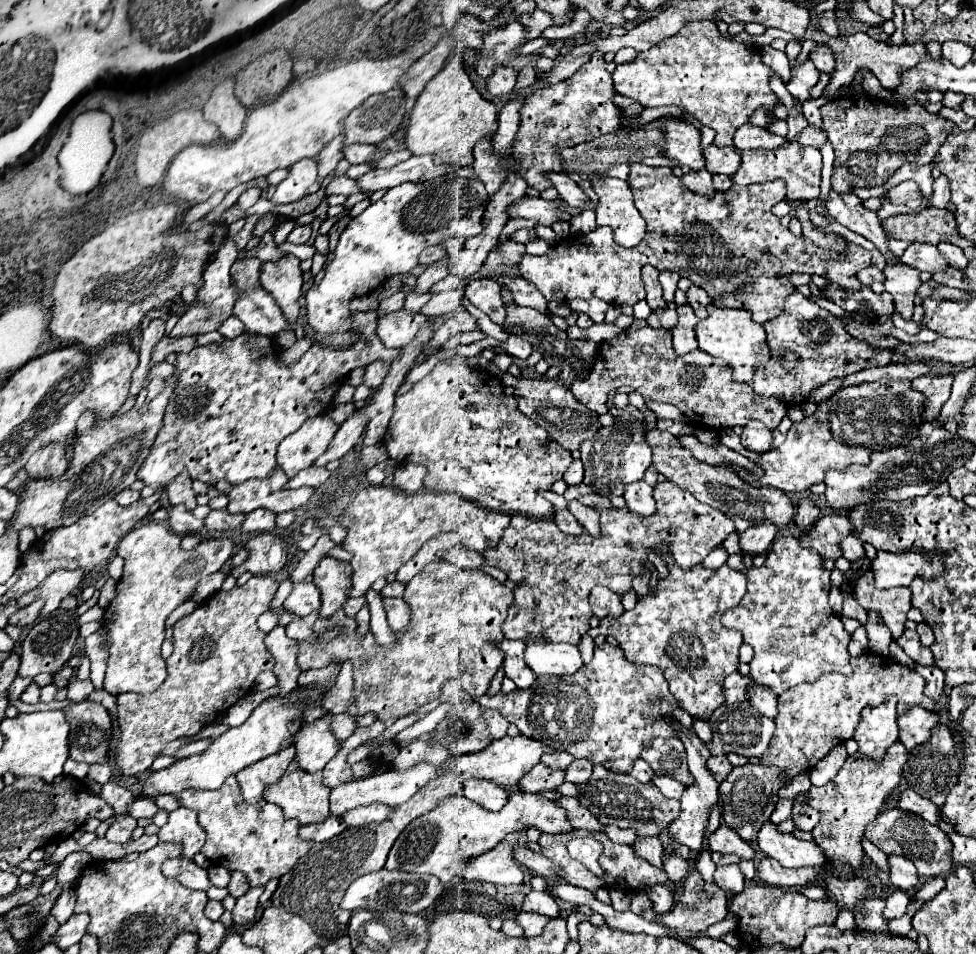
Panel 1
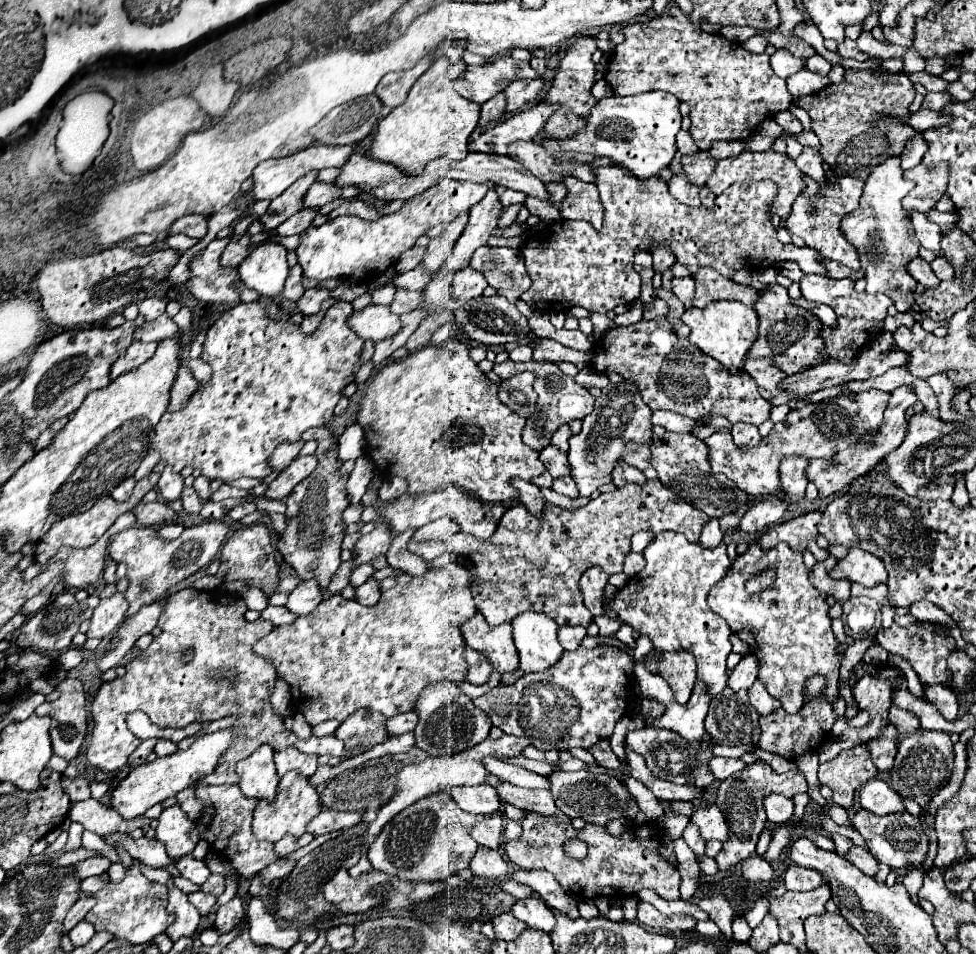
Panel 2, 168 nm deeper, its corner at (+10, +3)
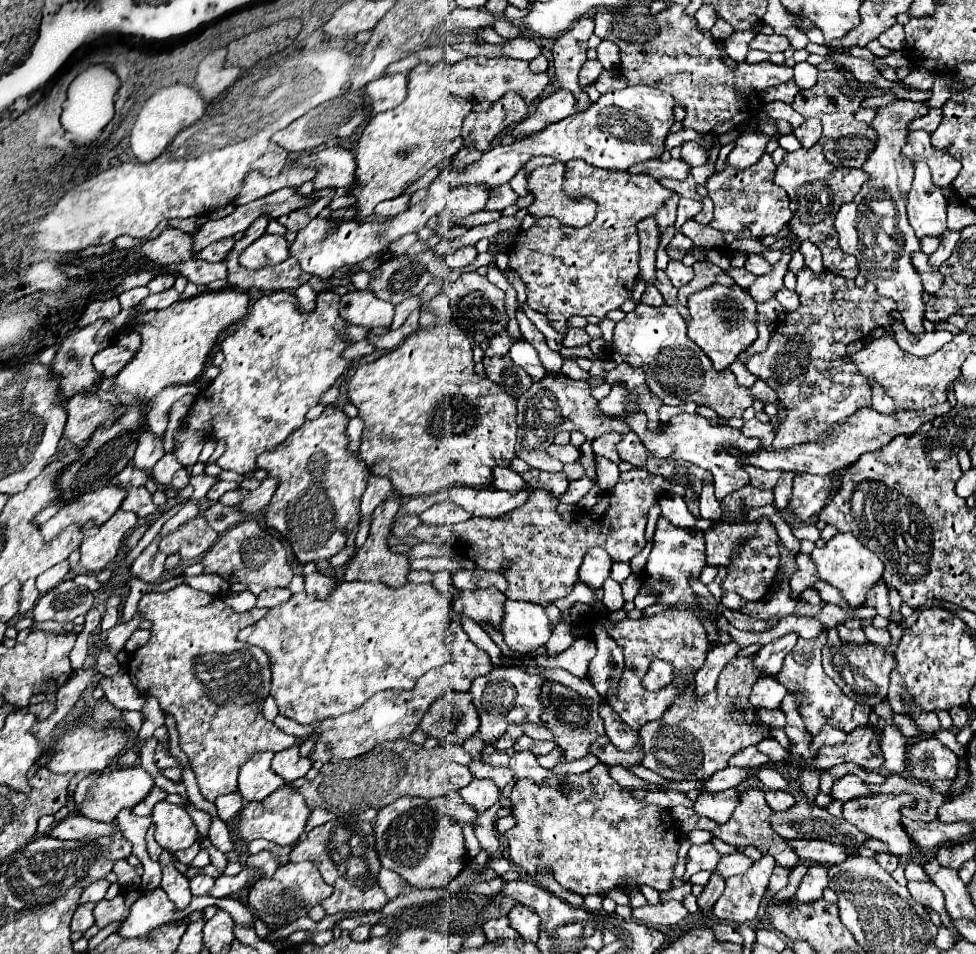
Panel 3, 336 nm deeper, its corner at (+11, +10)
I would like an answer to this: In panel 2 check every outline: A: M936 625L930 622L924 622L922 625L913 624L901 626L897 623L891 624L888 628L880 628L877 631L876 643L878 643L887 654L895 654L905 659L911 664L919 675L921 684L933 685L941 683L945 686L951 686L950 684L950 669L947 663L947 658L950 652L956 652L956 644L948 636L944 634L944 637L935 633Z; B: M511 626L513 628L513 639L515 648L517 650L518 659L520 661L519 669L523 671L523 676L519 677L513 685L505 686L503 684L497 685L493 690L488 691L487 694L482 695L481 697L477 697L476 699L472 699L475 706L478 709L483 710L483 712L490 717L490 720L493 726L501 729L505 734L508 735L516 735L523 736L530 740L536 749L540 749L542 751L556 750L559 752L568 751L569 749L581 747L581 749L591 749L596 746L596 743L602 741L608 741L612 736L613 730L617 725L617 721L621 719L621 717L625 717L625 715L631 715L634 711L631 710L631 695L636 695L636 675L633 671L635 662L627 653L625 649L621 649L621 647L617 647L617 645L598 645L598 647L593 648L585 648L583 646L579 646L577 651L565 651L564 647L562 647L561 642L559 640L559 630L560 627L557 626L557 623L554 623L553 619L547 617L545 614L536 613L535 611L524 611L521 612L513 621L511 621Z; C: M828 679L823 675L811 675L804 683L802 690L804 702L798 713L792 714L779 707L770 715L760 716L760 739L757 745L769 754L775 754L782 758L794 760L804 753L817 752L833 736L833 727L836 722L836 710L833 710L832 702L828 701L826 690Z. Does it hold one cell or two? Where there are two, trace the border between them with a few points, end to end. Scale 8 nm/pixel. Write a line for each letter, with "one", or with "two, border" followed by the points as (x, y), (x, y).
A: one
B: two, border (566, 652), (553, 666), (542, 671), (525, 673)
C: one

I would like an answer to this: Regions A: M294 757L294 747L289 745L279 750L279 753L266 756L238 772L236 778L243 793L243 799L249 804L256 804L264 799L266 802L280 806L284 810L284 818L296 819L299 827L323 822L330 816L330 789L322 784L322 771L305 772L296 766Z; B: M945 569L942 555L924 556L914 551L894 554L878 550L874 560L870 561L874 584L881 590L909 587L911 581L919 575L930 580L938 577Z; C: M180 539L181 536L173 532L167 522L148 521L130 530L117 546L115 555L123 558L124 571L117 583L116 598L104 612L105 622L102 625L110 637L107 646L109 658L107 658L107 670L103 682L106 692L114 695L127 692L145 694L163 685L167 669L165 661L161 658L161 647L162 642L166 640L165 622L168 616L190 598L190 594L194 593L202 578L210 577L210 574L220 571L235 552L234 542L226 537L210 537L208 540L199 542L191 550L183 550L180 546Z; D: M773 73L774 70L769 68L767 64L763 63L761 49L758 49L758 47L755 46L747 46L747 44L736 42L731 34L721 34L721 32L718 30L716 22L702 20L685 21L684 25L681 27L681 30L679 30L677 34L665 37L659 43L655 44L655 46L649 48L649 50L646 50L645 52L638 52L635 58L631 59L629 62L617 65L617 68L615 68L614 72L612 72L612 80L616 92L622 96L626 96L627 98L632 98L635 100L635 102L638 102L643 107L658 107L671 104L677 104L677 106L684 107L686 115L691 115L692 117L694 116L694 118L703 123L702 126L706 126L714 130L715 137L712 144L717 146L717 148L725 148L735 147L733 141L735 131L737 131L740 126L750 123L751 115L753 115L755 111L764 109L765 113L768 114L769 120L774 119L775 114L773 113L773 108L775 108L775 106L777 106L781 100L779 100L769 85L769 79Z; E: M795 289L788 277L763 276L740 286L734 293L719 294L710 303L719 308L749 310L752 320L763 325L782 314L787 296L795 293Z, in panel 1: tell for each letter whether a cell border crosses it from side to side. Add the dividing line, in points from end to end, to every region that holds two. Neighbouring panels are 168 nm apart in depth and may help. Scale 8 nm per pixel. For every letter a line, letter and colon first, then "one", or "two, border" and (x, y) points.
A: two, border (294, 761), (286, 768), (280, 780), (270, 785), (263, 792), (264, 798)
B: one
C: one
D: one
E: one

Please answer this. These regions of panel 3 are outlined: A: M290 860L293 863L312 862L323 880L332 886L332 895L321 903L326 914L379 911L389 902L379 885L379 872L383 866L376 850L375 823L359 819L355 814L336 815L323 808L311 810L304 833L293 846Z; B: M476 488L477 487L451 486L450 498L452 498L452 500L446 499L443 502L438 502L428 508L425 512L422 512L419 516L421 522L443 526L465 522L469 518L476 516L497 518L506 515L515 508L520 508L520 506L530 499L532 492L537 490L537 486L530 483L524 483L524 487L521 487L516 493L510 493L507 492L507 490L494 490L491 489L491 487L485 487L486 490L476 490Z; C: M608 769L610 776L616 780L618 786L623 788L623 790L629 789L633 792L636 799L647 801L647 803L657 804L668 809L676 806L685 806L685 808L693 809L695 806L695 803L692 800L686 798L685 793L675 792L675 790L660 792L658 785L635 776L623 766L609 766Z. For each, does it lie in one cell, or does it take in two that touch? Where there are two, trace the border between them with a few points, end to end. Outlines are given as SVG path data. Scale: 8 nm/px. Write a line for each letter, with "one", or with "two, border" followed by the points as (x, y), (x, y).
A: two, border (339, 817), (316, 825), (299, 841)
B: two, border (451, 500), (463, 509), (466, 509), (473, 516)
C: two, border (630, 790), (632, 788), (642, 788), (648, 791), (659, 791)

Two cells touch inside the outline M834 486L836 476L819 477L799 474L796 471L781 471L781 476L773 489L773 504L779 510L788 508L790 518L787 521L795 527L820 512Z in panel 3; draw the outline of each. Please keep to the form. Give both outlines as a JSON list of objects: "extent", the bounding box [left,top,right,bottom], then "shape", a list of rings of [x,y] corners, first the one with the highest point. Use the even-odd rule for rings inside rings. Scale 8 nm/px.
[{"extent":[773,471,799,510],"shape":[[[781,471],[781,476],[779,476],[779,480],[774,486],[773,495],[775,501],[773,504],[779,509],[784,510],[788,506],[788,502],[792,497],[793,492],[793,483],[795,478],[799,476],[799,473],[796,471]]]},{"extent":[788,474,836,525],"shape":[[[799,474],[793,483],[792,497],[788,502],[789,525],[803,524],[810,516],[817,515],[826,505],[831,490],[836,486],[836,476]]]}]

